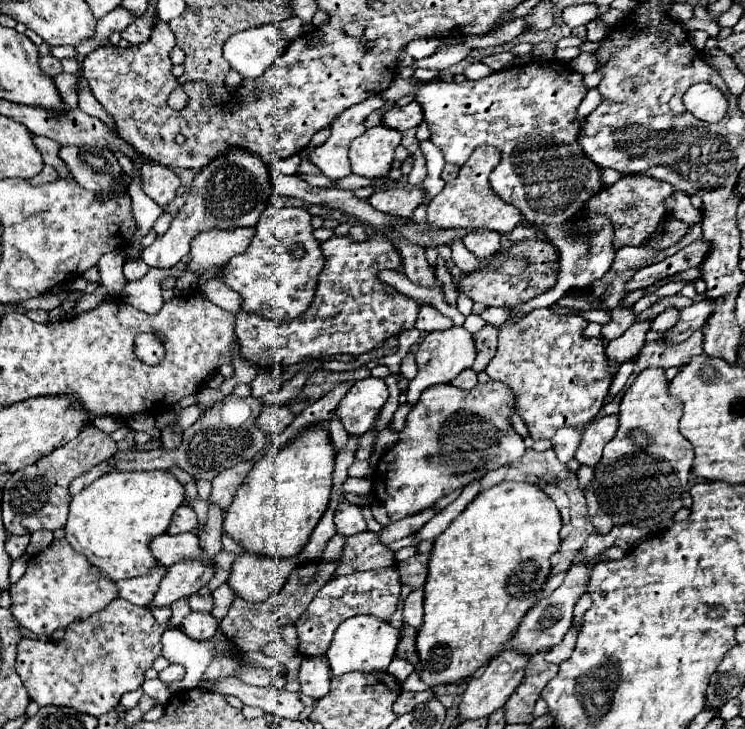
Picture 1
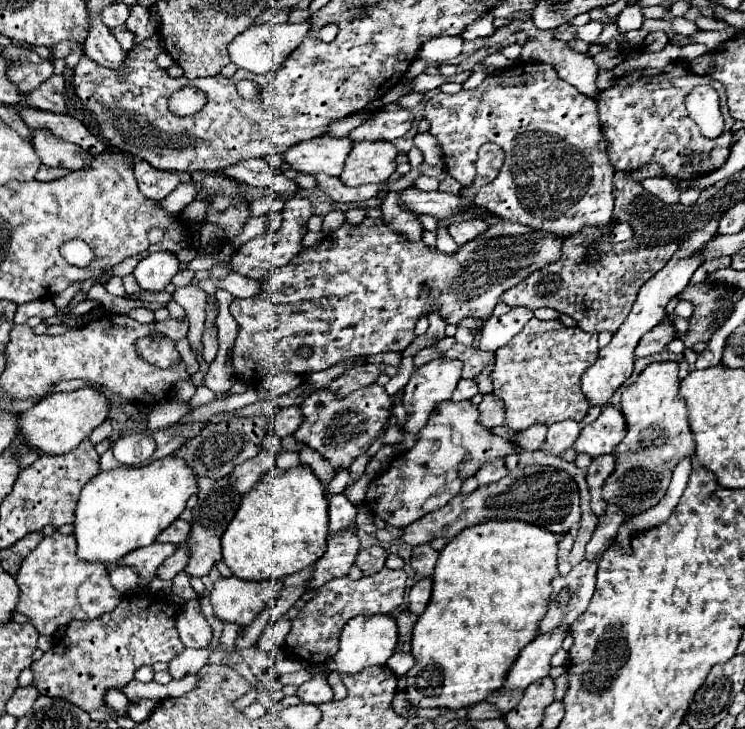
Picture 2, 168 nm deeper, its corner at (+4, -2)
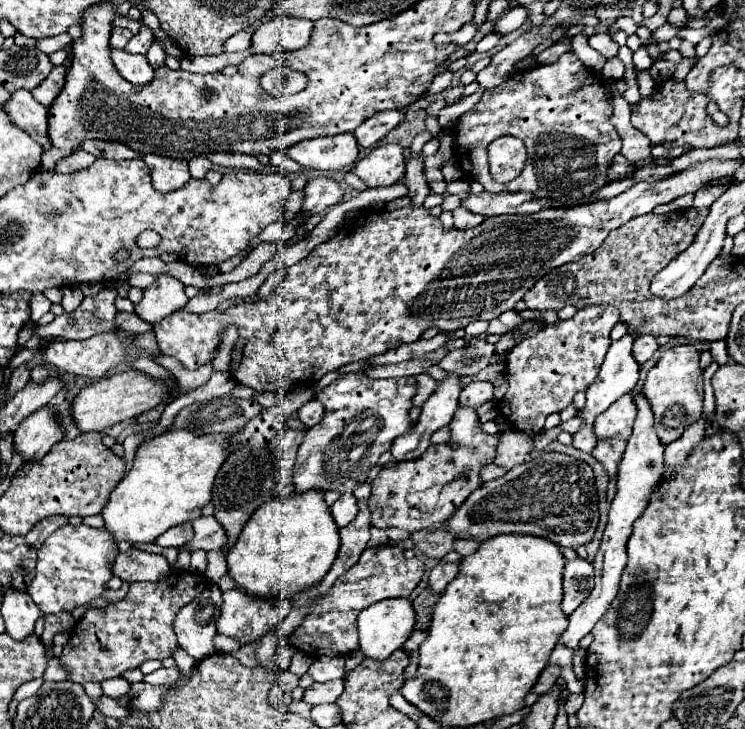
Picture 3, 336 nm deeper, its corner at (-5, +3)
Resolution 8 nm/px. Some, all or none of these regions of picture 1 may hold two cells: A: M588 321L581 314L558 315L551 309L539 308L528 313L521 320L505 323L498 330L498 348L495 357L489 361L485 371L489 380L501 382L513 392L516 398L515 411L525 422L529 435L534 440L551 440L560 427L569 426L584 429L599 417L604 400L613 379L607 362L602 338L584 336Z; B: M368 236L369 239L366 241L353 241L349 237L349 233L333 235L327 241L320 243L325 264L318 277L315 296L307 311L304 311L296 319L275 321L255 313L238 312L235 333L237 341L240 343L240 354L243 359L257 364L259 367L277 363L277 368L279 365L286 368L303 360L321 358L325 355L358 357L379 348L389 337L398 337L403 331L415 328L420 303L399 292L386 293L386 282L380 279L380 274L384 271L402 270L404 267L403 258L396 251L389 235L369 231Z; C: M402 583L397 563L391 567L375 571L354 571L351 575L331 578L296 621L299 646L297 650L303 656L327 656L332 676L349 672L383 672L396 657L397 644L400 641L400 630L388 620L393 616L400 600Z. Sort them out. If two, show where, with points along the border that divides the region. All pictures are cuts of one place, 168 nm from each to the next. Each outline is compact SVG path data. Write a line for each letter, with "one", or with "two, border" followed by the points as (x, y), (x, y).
A: one
B: one
C: two, border (387, 620), (364, 613), (347, 618), (334, 631), (326, 655)

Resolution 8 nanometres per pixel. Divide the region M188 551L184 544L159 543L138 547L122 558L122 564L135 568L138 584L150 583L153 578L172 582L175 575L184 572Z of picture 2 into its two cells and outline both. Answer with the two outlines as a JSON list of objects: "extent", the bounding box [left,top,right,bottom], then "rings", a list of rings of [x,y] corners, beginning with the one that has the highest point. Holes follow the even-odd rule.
[{"extent":[122,541,179,584],"rings":[[[157,541],[146,547],[138,547],[127,553],[122,558],[122,564],[135,568],[138,572],[138,584],[150,583],[157,572],[157,568],[165,562],[165,559],[174,555],[179,544],[159,543]]]},{"extent":[154,544,188,582],"rings":[[[181,544],[174,555],[165,559],[165,562],[157,568],[154,578],[158,580],[165,580],[165,582],[172,582],[175,575],[179,572],[184,572],[184,568],[188,561],[188,551],[184,544]]]}]

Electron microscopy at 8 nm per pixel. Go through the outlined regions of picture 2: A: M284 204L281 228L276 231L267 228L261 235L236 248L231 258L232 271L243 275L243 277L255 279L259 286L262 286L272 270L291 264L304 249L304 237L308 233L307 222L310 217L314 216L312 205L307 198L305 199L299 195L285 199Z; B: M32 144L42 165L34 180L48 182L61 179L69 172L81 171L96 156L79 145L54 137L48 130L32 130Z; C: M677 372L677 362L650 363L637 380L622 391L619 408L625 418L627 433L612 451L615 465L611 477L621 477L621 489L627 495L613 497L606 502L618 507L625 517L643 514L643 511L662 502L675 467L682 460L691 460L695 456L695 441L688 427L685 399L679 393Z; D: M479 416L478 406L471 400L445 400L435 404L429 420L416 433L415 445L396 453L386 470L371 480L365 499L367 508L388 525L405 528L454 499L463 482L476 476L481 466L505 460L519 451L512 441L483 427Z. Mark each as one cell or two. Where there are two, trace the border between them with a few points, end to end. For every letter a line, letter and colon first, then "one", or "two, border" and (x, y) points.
A: one
B: two, border (42, 164), (63, 167), (69, 171)
C: one
D: one

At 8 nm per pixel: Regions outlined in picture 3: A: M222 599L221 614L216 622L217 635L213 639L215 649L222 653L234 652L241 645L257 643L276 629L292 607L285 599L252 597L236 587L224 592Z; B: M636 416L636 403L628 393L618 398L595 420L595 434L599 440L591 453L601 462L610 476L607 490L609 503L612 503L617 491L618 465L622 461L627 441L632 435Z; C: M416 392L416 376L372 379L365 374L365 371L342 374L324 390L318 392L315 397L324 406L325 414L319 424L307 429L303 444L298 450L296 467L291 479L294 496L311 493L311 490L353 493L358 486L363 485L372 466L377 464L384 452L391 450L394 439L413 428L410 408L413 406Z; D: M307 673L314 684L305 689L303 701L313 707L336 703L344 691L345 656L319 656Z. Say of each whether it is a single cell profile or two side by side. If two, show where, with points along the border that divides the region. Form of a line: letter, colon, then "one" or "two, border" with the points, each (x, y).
A: two, border (217, 633), (219, 632), (229, 639), (237, 640), (241, 644)
B: two, border (599, 439), (617, 437), (626, 441)
C: one
D: two, border (343, 679), (332, 678), (322, 682), (314, 682)

